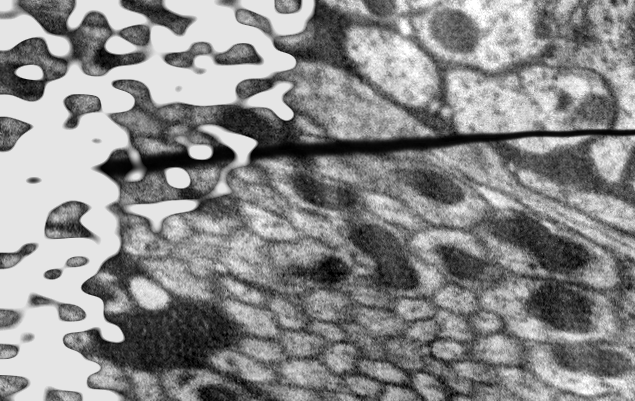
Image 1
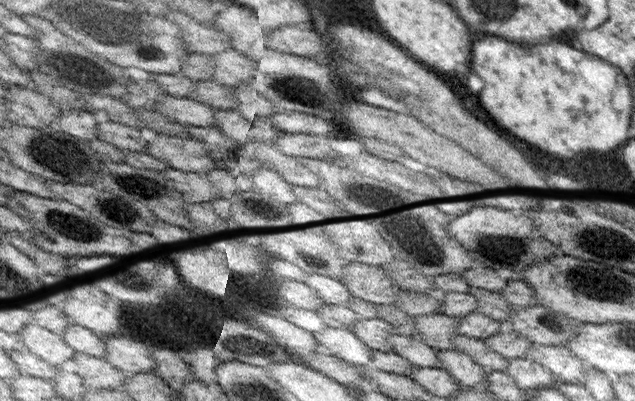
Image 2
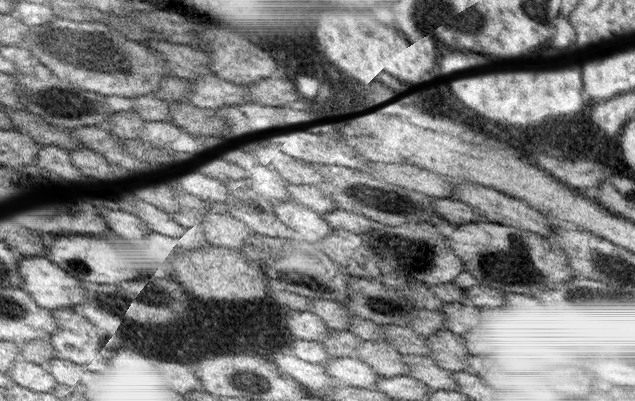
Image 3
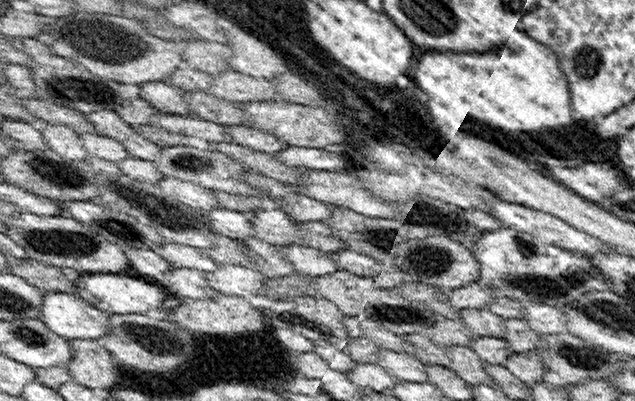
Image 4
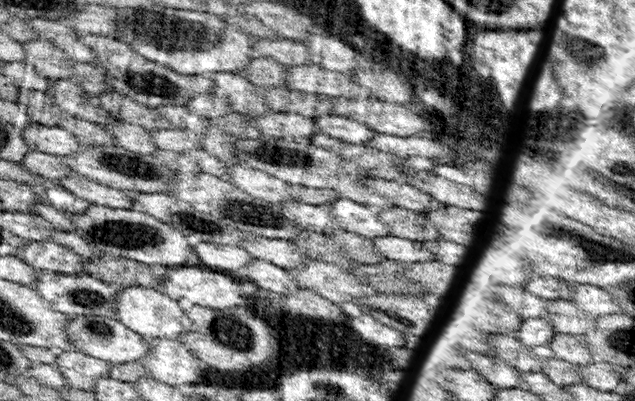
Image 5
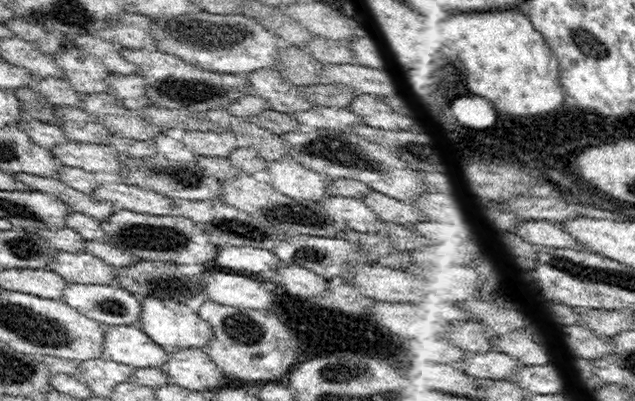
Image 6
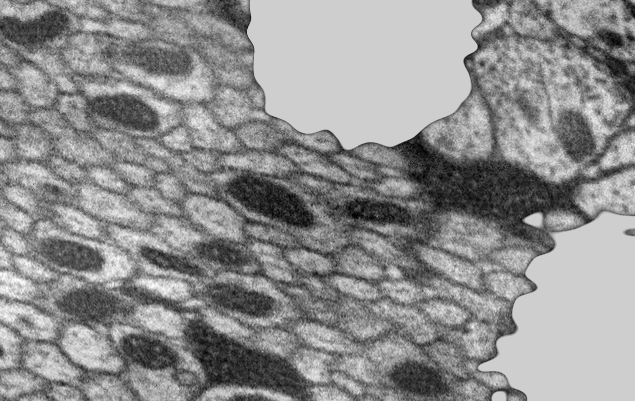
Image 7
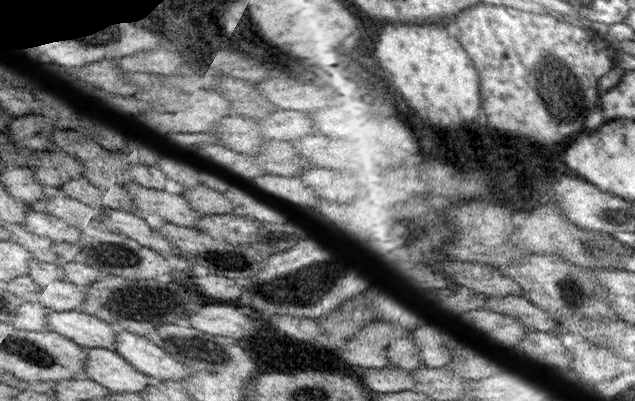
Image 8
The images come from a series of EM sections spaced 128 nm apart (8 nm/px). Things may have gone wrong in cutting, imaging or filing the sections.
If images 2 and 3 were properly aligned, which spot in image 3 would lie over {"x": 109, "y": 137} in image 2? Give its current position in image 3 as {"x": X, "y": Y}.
{"x": 73, "y": 167}

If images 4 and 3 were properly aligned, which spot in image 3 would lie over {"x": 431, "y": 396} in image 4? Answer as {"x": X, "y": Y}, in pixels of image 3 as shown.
{"x": 430, "y": 391}

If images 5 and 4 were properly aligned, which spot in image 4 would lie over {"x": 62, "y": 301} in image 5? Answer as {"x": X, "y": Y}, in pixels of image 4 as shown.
{"x": 3, "y": 308}

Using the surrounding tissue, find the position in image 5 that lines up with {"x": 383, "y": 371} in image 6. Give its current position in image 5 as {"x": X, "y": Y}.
{"x": 378, "y": 380}

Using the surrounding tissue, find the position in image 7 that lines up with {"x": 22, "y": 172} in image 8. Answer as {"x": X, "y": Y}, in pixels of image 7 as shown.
{"x": 16, "y": 146}

